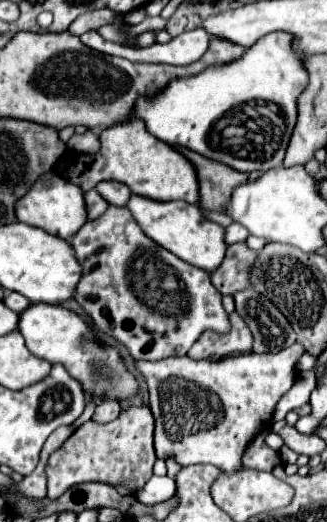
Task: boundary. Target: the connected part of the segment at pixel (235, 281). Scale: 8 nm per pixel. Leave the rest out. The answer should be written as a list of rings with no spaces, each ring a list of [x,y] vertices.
[[[245,241],[229,245],[227,255],[219,269],[211,273],[211,283],[221,295],[235,295],[237,291],[249,289],[251,285],[251,265],[255,265],[257,251],[249,249]]]

